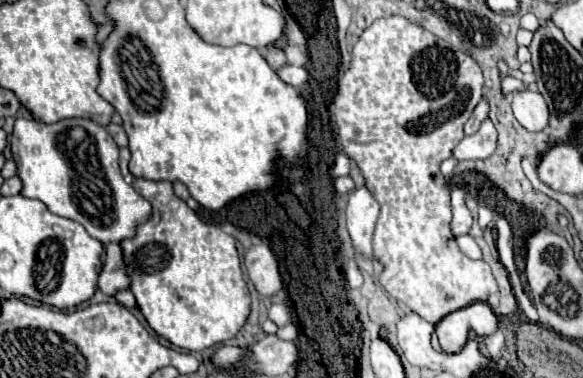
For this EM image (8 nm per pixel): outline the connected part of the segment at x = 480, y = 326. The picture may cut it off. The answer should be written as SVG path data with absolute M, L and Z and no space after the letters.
M479 301L469 305L466 309L472 319L472 329L477 336L493 334L498 329L498 317L487 303Z

